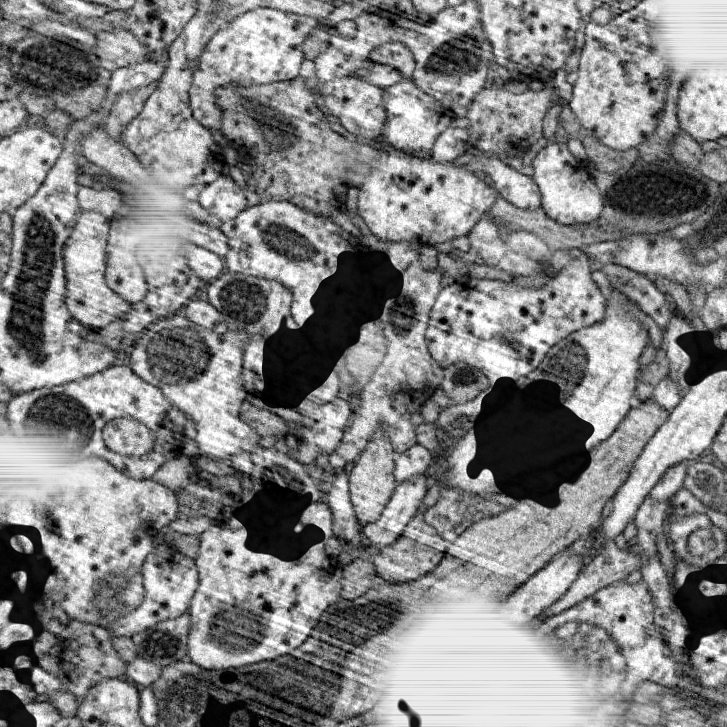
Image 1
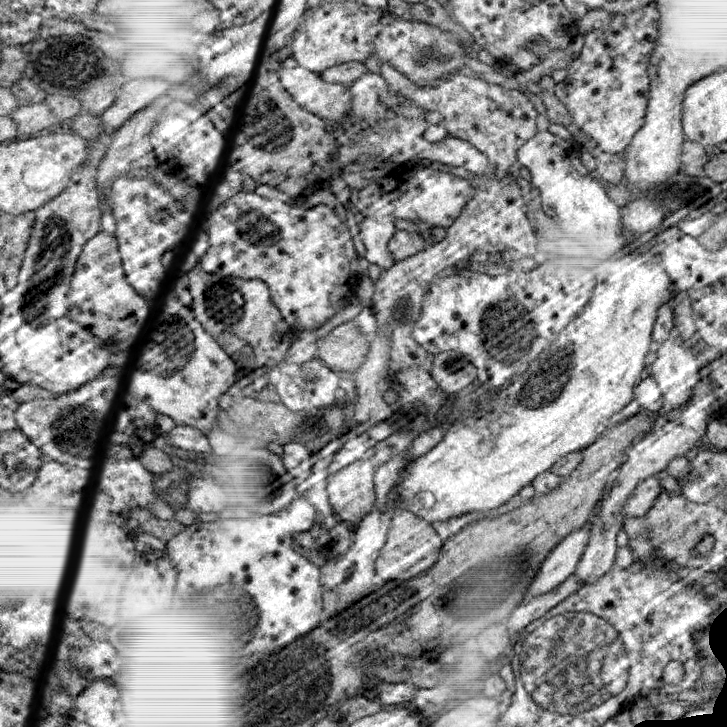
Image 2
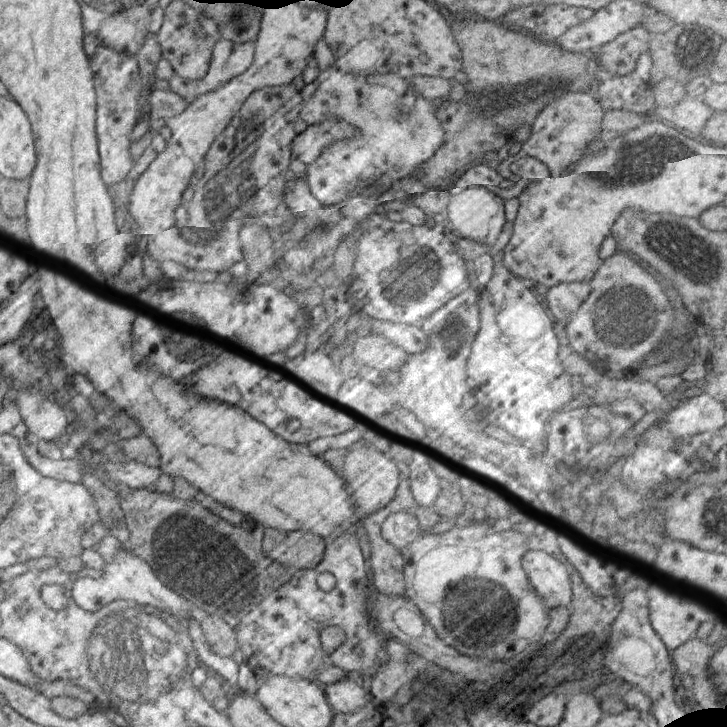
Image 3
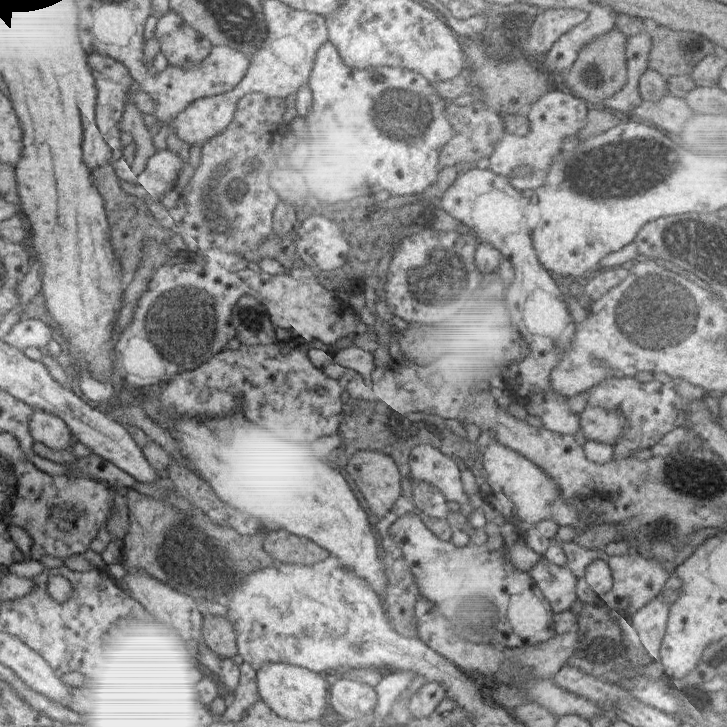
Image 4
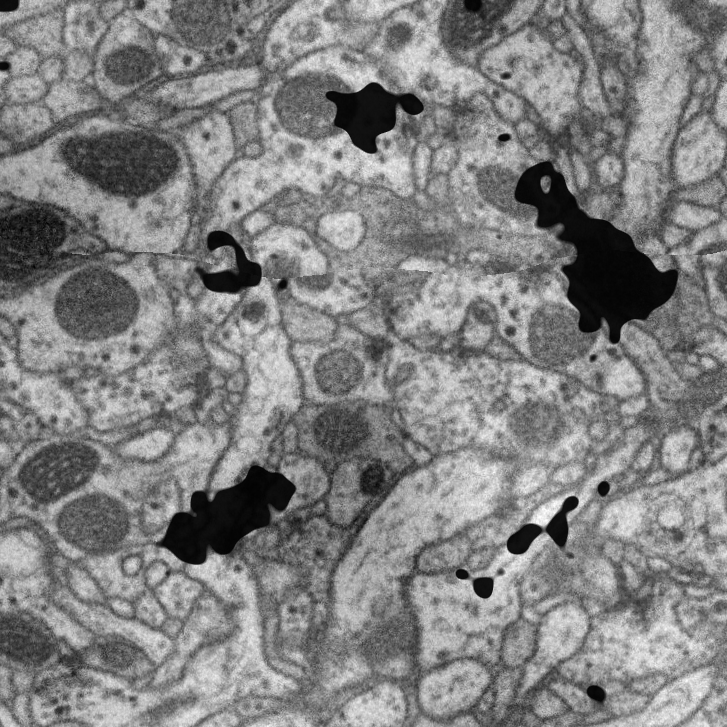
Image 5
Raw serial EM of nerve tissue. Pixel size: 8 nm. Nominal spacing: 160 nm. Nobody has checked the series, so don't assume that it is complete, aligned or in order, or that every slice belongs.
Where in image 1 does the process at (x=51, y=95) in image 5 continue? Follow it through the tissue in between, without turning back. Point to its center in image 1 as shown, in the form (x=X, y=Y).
(x=6, y=117)

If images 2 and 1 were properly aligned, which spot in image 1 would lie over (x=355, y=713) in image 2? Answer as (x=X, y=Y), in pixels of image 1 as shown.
(x=364, y=716)

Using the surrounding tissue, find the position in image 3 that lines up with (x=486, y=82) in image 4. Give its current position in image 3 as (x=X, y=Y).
(x=489, y=80)

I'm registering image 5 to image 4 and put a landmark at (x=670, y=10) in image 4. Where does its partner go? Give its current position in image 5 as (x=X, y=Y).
(x=48, y=1)

